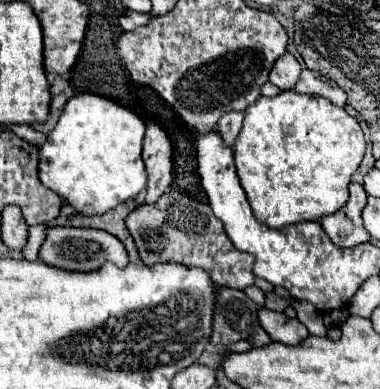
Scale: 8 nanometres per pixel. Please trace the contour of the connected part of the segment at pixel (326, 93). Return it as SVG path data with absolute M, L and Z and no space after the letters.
M303 69L301 71L301 77L299 77L297 85L295 85L295 91L297 93L305 93L305 95L325 97L337 107L345 107L347 105L347 93L335 81L329 81L327 77L323 77L317 71L311 71L311 69Z

